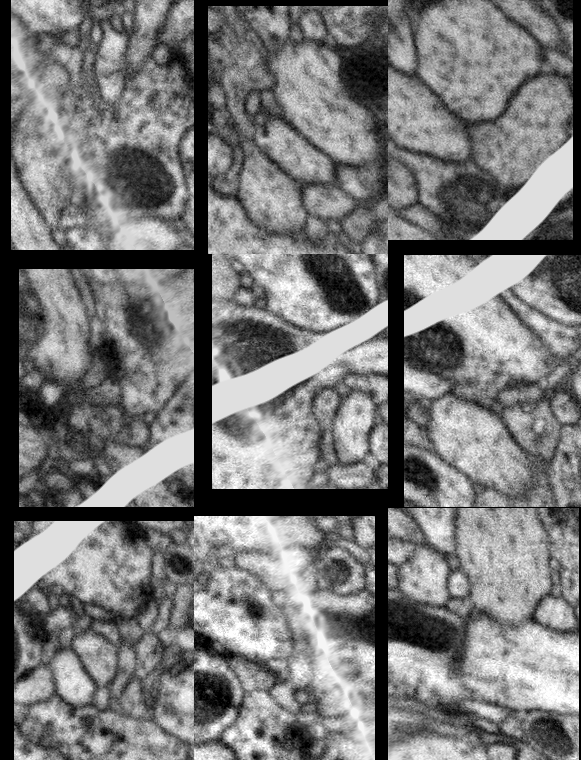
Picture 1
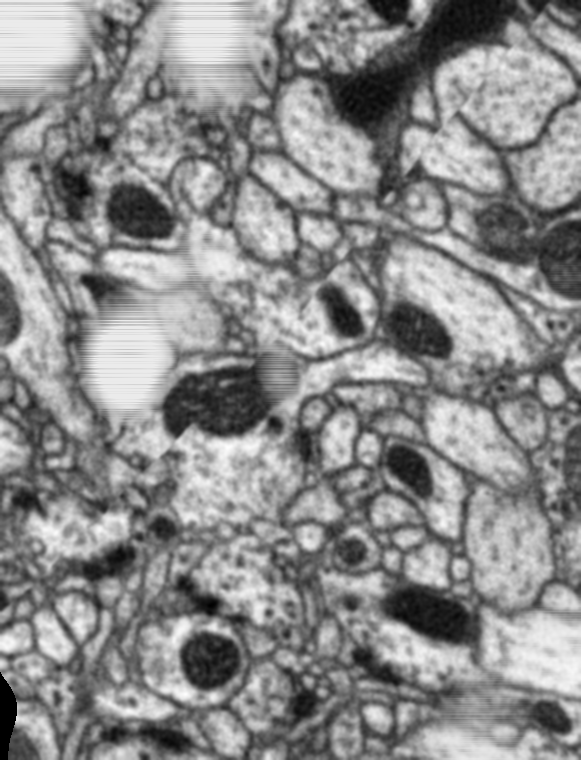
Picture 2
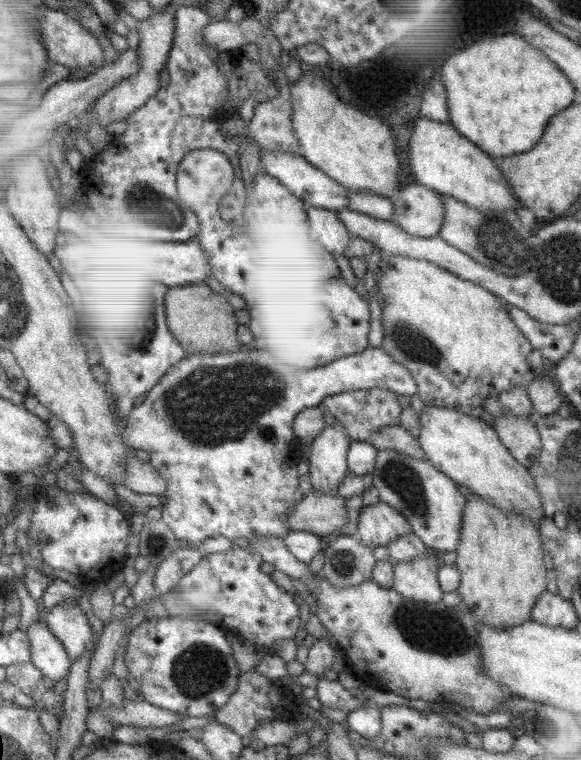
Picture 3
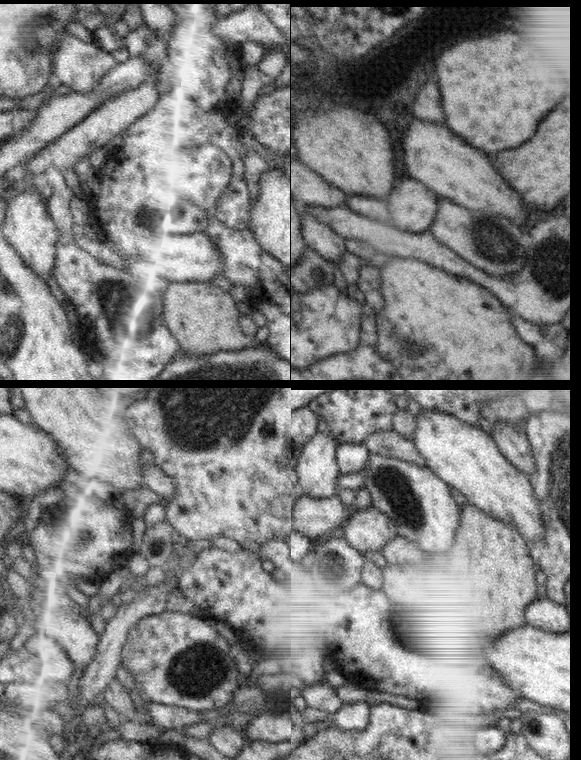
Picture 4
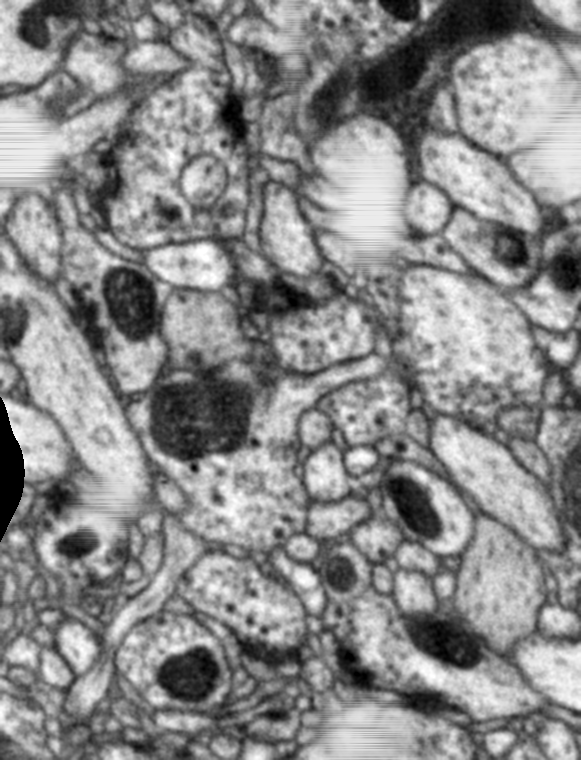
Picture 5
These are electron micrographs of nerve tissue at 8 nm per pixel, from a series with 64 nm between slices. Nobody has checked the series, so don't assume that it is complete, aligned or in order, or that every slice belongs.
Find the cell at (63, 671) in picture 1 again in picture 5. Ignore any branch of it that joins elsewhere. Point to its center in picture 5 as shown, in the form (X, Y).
(53, 670)

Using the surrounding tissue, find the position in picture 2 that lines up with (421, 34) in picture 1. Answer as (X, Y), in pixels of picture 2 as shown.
(437, 81)

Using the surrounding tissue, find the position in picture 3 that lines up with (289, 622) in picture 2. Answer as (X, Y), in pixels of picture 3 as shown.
(281, 630)

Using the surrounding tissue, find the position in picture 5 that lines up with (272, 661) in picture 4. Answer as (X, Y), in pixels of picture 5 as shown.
(270, 664)

